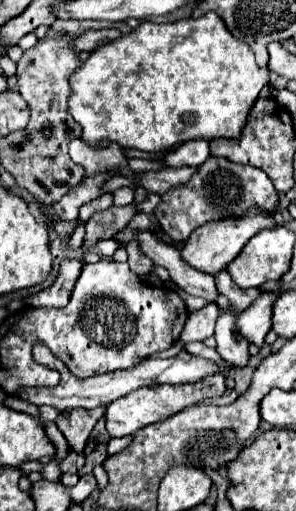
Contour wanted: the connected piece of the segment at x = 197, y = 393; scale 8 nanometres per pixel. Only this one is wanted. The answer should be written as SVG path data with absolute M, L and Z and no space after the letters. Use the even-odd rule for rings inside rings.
M215 374L215 376L207 376L207 380L199 380L195 384L157 384L157 386L147 386L147 388L137 388L129 394L125 394L123 398L111 402L107 406L107 432L111 436L127 436L127 434L135 434L139 428L153 424L153 422L161 422L165 418L171 418L173 414L197 404L203 398L209 396L221 396L225 392L225 376L223 374Z

